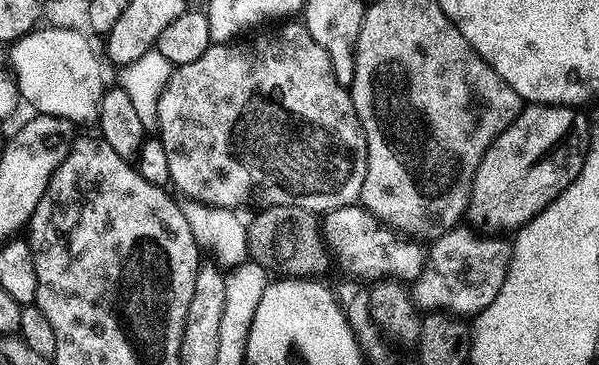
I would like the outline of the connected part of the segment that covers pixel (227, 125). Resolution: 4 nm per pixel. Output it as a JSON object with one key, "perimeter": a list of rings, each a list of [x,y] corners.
{"perimeter":[[[286,22],[282,26],[279,32],[274,32],[271,36],[262,36],[255,44],[211,43],[210,48],[204,50],[200,58],[196,58],[196,62],[177,65],[171,71],[170,80],[158,99],[156,135],[164,142],[164,151],[168,154],[168,174],[173,191],[183,192],[187,196],[187,201],[205,205],[207,208],[242,210],[245,204],[255,204],[255,209],[258,210],[290,206],[303,208],[315,214],[325,214],[340,207],[353,205],[361,197],[366,173],[366,139],[347,85],[340,83],[336,78],[332,64],[328,62],[328,54],[324,54],[324,50],[317,45],[316,38],[308,34],[305,23]]]}

